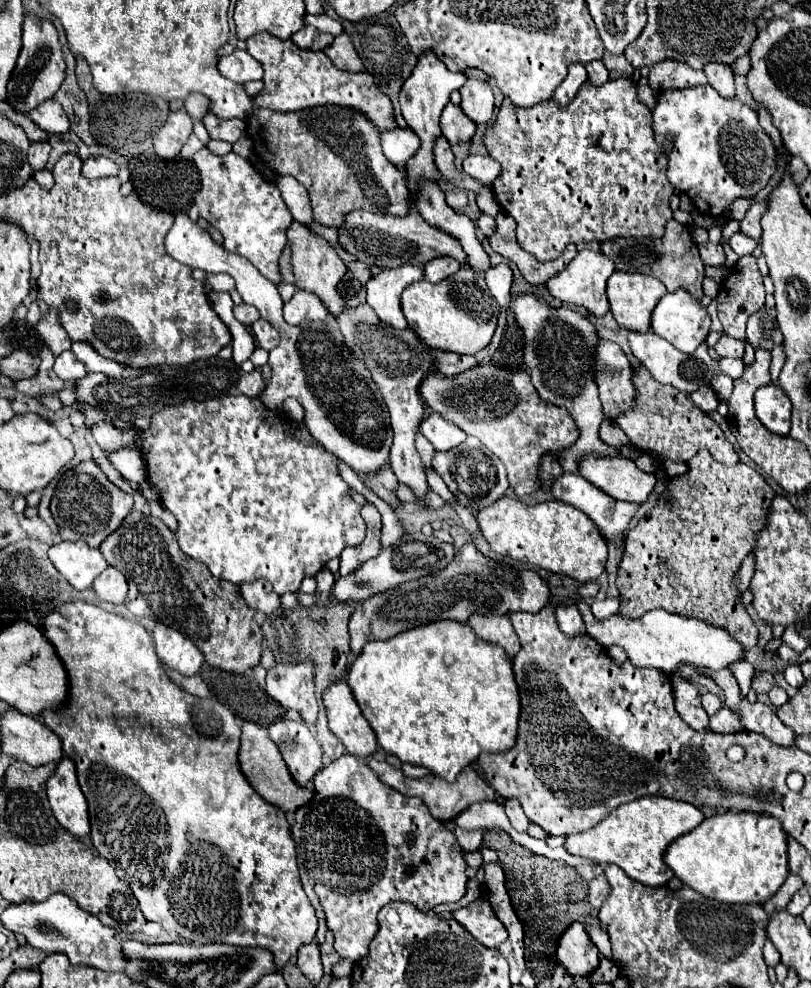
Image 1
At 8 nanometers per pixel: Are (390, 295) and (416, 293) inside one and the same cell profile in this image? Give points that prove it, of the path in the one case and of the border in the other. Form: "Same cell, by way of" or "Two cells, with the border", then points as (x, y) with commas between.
Two cells, with the border (408, 328), (407, 319), (404, 317), (401, 308), (401, 296), (408, 285), (424, 280)

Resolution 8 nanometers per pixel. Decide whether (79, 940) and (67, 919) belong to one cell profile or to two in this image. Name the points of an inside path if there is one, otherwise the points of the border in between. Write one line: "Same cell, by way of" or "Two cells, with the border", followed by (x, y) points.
Same cell, by way of (74, 930)

